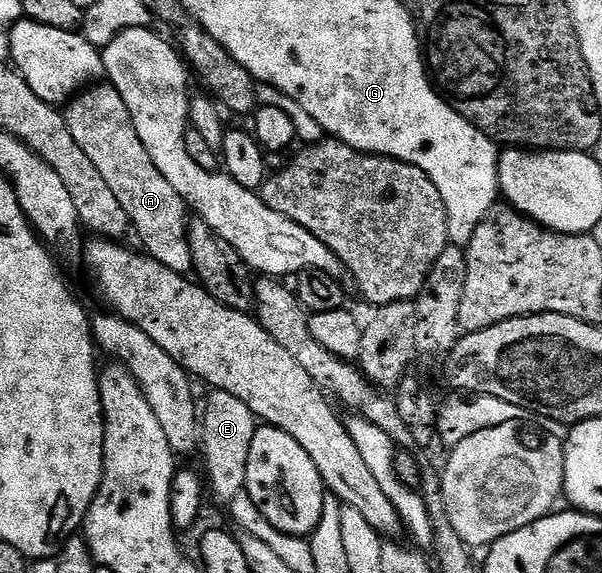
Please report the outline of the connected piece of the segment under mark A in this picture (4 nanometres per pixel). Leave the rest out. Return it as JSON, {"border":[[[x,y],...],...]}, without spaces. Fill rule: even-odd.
{"border":[[[96,83],[66,102],[65,116],[69,135],[77,139],[77,147],[89,155],[89,163],[97,167],[117,203],[125,207],[125,215],[129,215],[139,236],[142,252],[157,259],[157,263],[165,263],[169,271],[190,274],[191,252],[187,242],[189,210],[181,195],[177,195],[166,181],[165,175],[153,167],[153,159],[149,159],[149,151],[145,151],[145,143],[141,143],[137,135],[137,127],[133,127],[125,99],[121,99],[109,83]]]}

